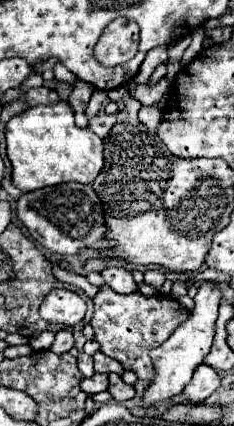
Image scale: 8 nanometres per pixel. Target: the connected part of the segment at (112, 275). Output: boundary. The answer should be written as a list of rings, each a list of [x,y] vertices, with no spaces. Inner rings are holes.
[[[110,267],[110,269],[102,271],[102,277],[118,293],[134,293],[136,291],[136,281],[132,279],[132,275],[130,275],[128,269]]]

